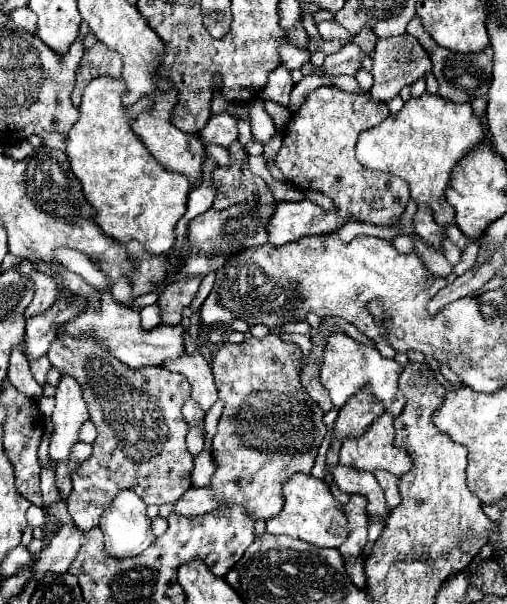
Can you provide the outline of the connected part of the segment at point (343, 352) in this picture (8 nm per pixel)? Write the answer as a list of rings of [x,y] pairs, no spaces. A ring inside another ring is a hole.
[[[335,333],[327,339],[325,361],[321,367],[321,383],[329,391],[335,407],[343,407],[359,391],[369,389],[369,397],[375,397],[375,401],[379,401],[385,407],[385,411],[389,411],[393,417],[397,417],[405,405],[405,401],[401,401],[399,389],[397,389],[397,379],[399,379],[401,371],[403,371],[403,367],[397,361],[381,357],[381,353],[375,347],[367,347],[363,343],[353,341],[351,337],[347,337],[343,333]]]

